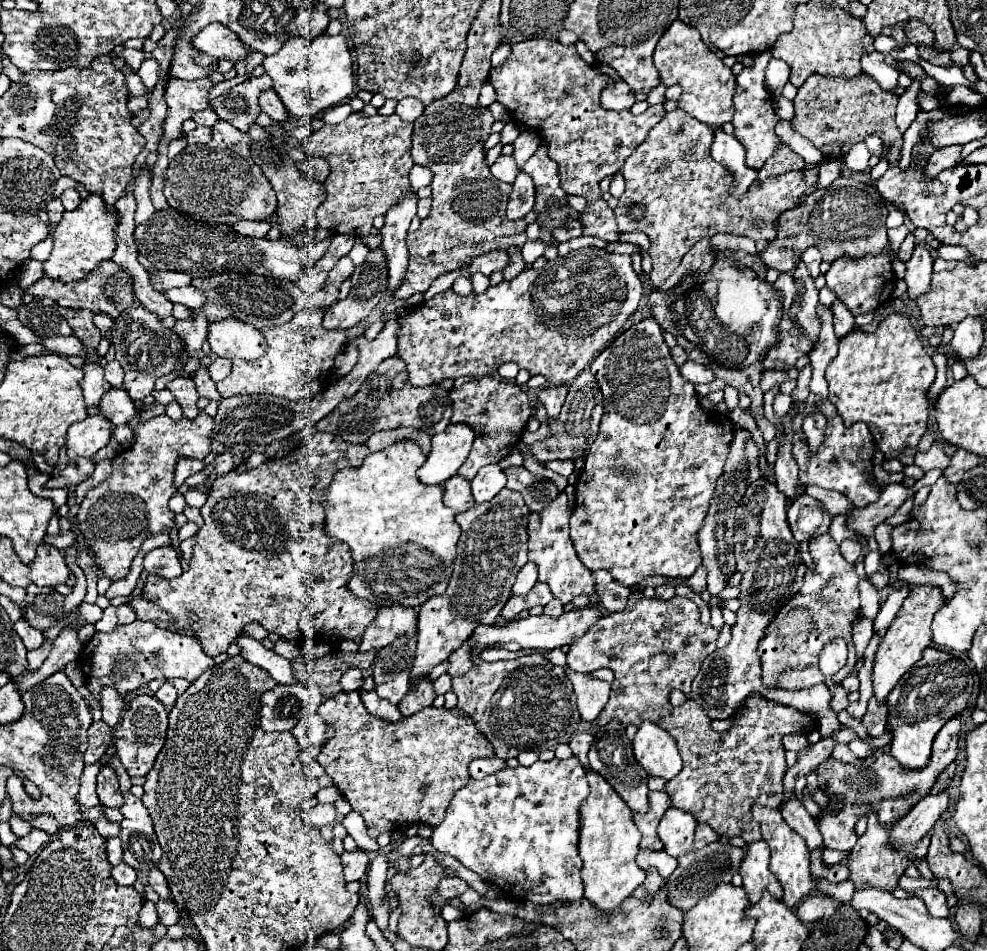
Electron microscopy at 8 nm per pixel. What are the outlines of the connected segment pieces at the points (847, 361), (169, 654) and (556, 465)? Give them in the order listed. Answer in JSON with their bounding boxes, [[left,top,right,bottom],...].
[[826,315,936,463],[78,619,214,703],[544,461,574,477]]

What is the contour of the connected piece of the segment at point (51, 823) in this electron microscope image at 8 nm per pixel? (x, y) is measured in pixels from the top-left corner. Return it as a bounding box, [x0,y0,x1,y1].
[30,813,58,835]

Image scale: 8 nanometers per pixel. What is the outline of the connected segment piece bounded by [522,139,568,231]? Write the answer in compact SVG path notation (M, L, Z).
M540 141L538 151L522 165L536 185L536 221L542 229L556 229L568 219L568 201L566 193L560 187L560 173L558 165L548 157L546 141Z

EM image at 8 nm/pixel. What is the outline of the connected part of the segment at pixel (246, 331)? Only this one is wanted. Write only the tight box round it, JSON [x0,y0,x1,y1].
[208,319,266,359]

